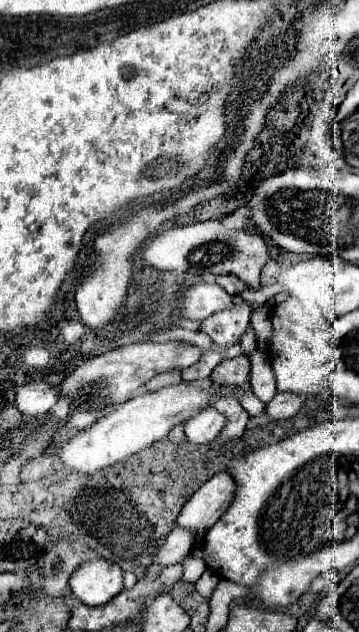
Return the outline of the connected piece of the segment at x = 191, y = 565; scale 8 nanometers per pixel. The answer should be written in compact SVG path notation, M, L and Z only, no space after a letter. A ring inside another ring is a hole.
M188 555L182 561L182 567L184 567L182 579L200 579L200 575L206 571L206 563L198 557L192 557L192 555Z

